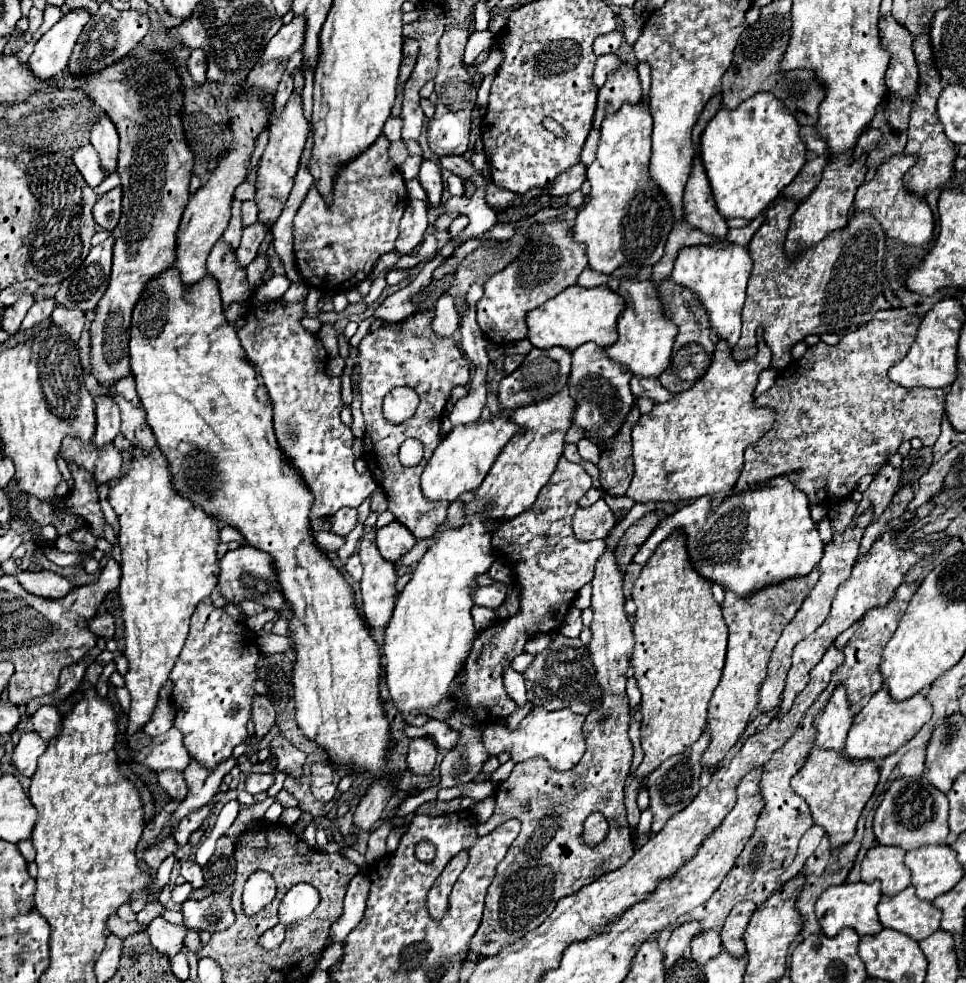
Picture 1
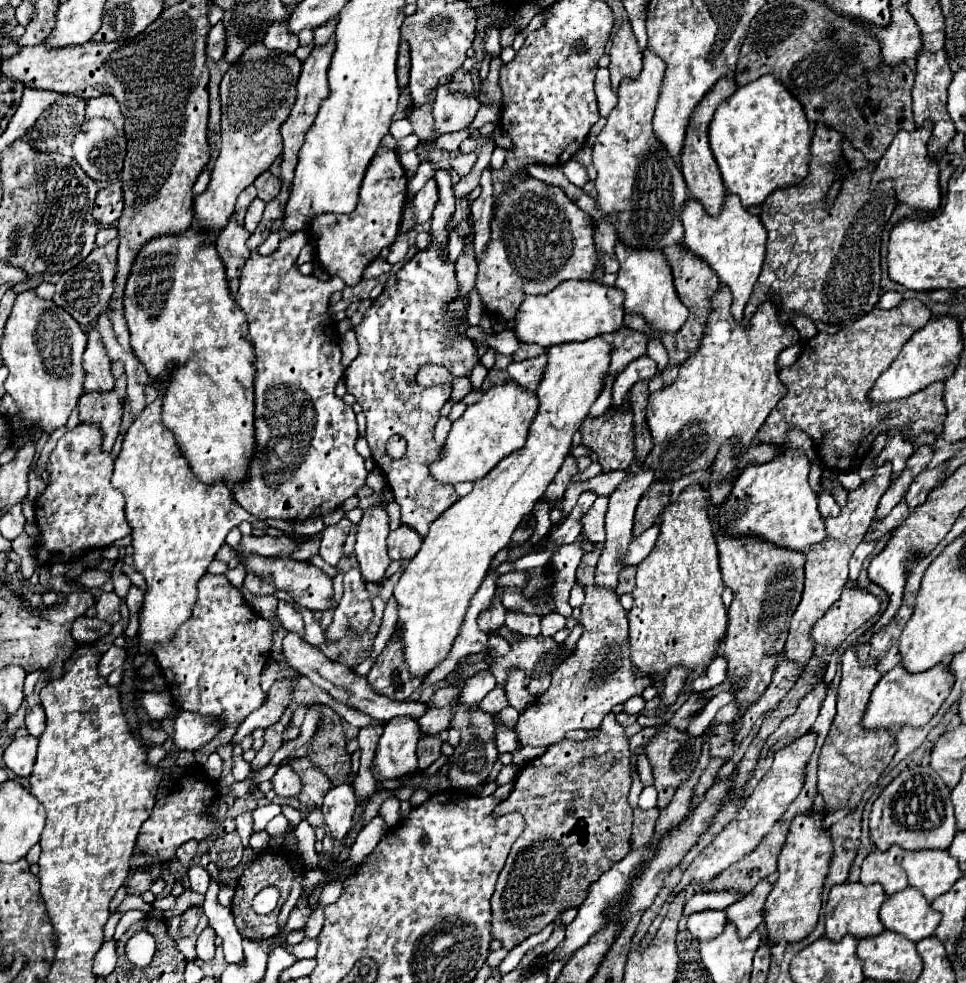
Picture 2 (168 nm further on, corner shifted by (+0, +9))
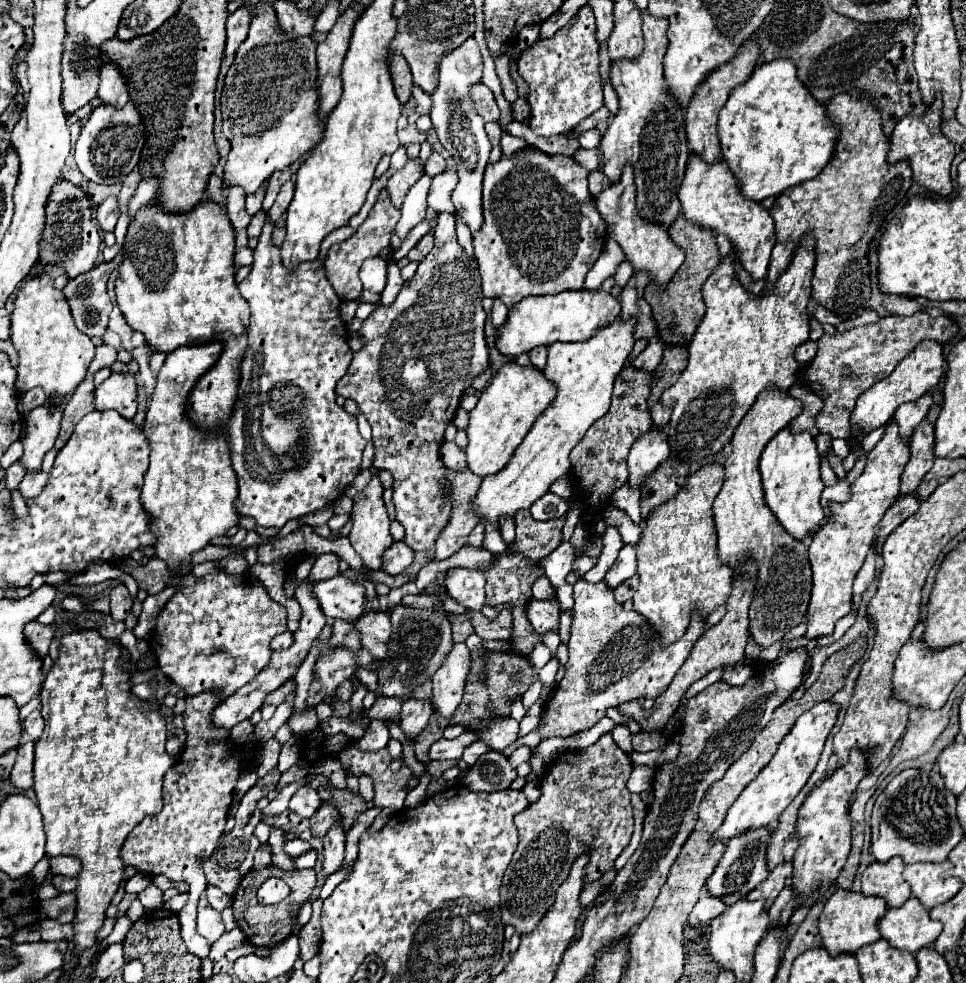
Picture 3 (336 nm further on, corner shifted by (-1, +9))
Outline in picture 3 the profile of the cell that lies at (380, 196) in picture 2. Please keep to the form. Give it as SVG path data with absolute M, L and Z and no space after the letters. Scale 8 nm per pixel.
M386 190L380 192L380 198L378 202L374 204L374 208L370 210L366 222L358 228L358 232L348 238L346 242L342 244L334 244L328 254L326 254L326 260L324 260L324 270L326 270L326 278L330 280L332 288L336 290L336 294L346 302L346 300L356 300L362 292L362 282L358 278L358 272L360 272L360 266L366 258L374 258L380 254L382 248L390 246L390 236L394 232L394 226L396 222L400 220L400 210L396 210L390 202L390 196Z

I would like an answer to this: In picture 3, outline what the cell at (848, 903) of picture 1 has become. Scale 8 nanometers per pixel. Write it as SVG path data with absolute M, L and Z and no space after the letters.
M836 890L830 900L824 904L824 910L820 914L820 936L822 936L822 946L832 954L854 954L858 948L872 944L880 940L878 932L878 922L880 916L886 912L886 902L882 898L872 898L864 894L856 894L850 890Z

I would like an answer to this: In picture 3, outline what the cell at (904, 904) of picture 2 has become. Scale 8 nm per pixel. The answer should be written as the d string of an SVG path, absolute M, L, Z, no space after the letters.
M908 898L904 902L904 906L900 906L900 908L888 908L886 910L884 918L878 924L878 930L880 930L882 938L886 938L890 942L890 946L894 946L898 950L906 950L906 952L916 954L920 948L932 946L936 942L936 938L942 932L942 924L938 920L932 920L928 916L928 910L920 904L920 900Z

